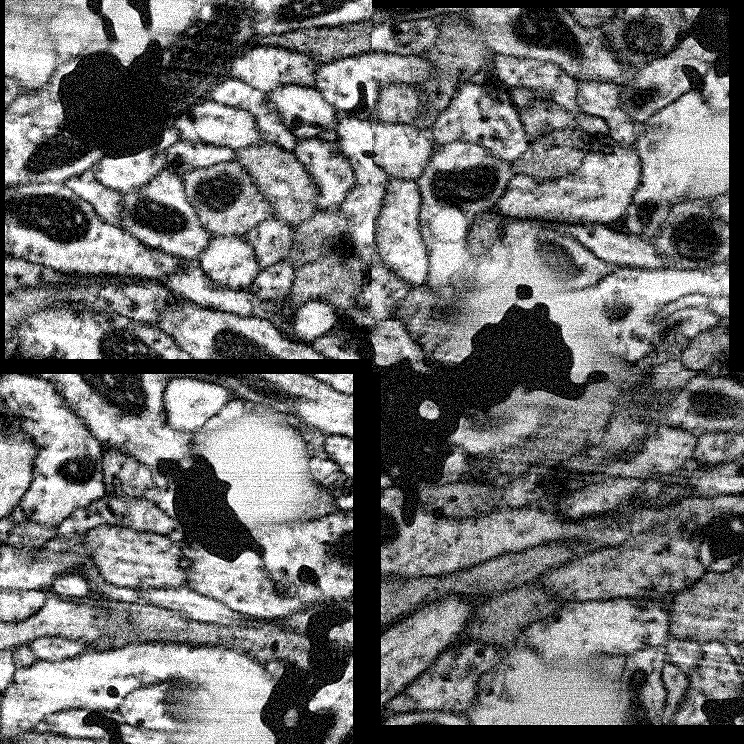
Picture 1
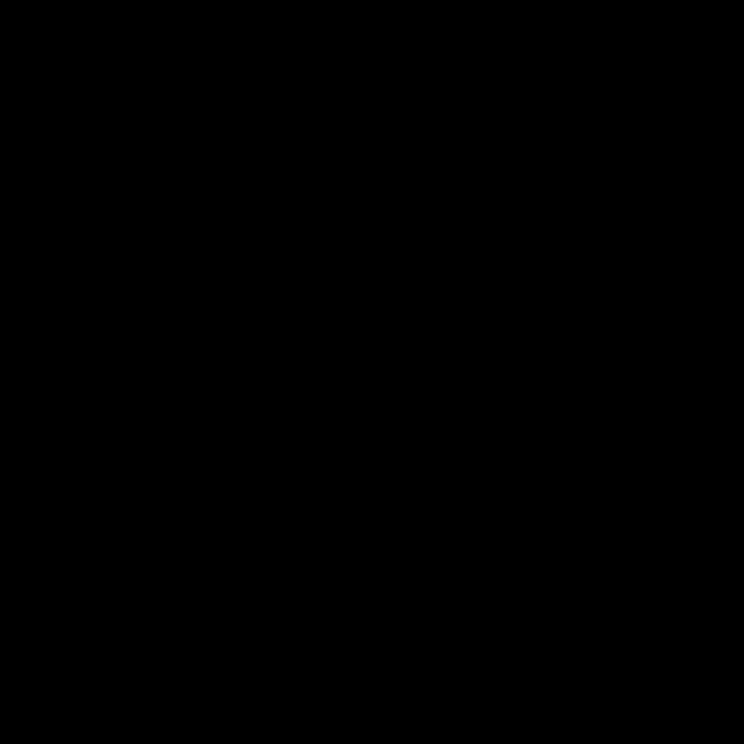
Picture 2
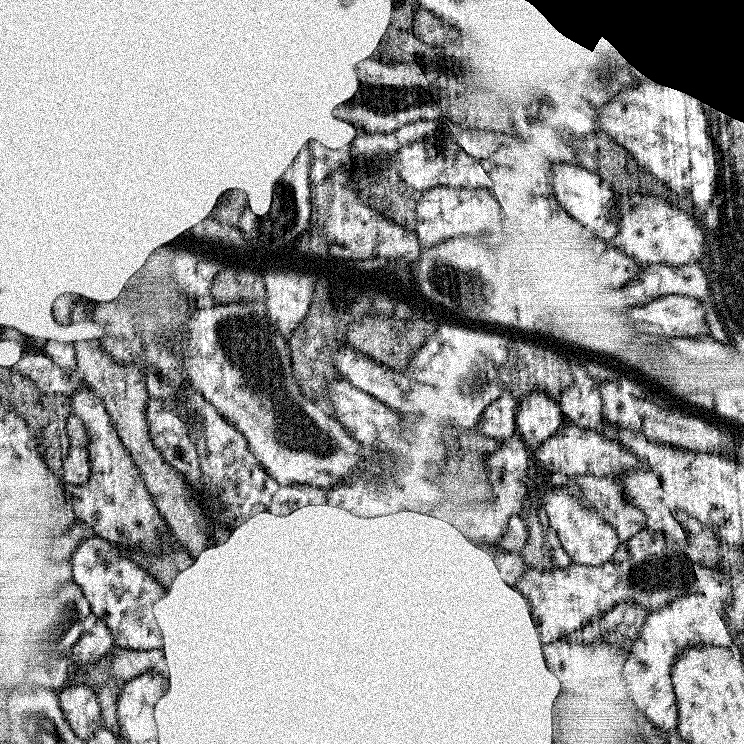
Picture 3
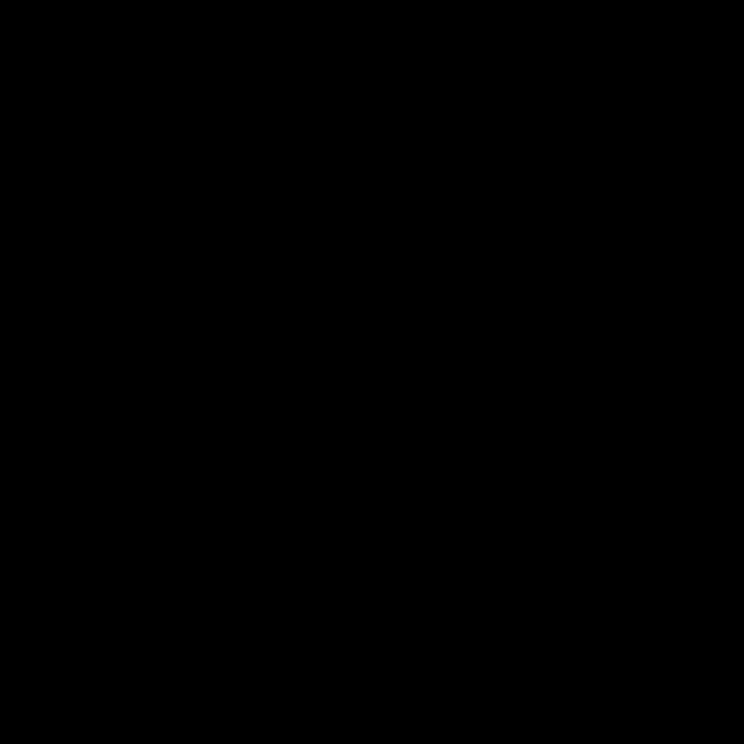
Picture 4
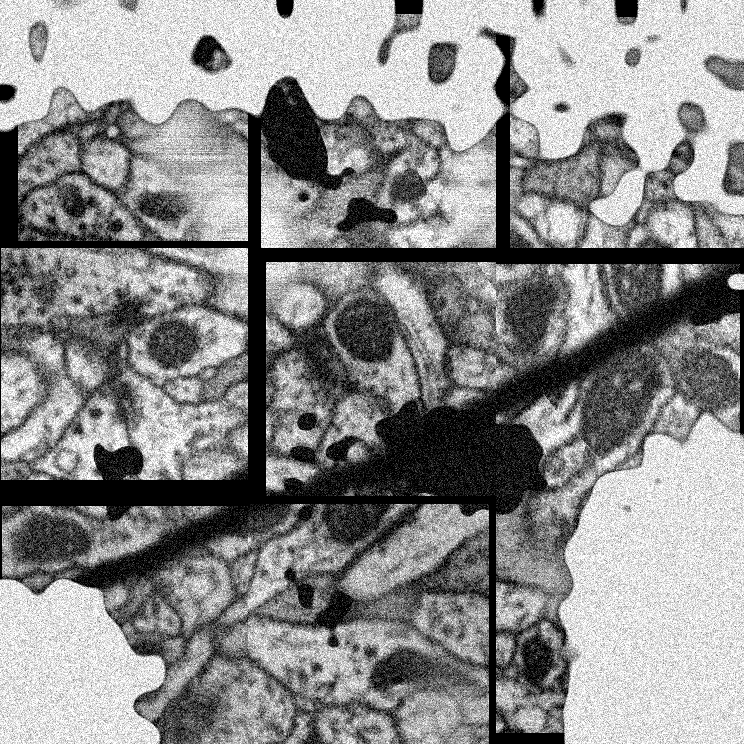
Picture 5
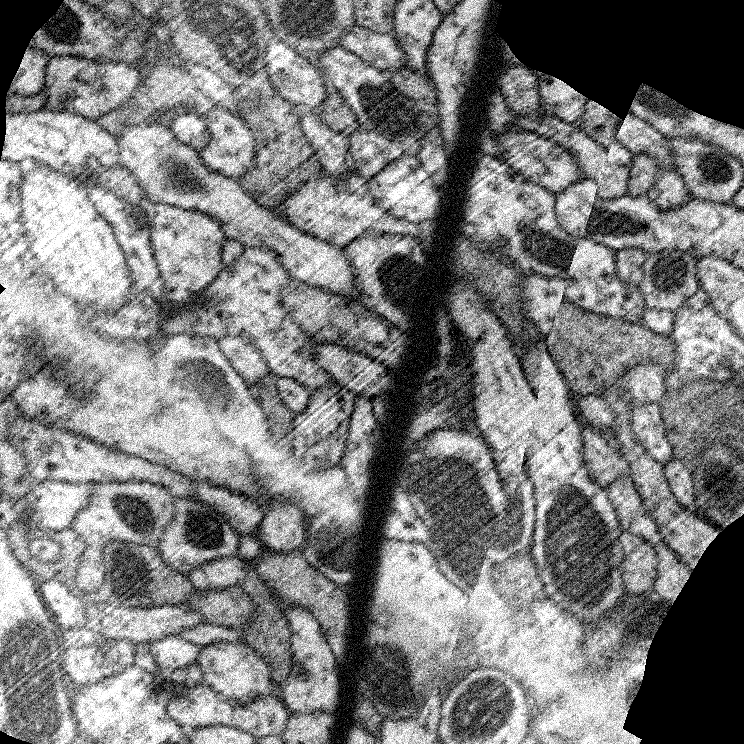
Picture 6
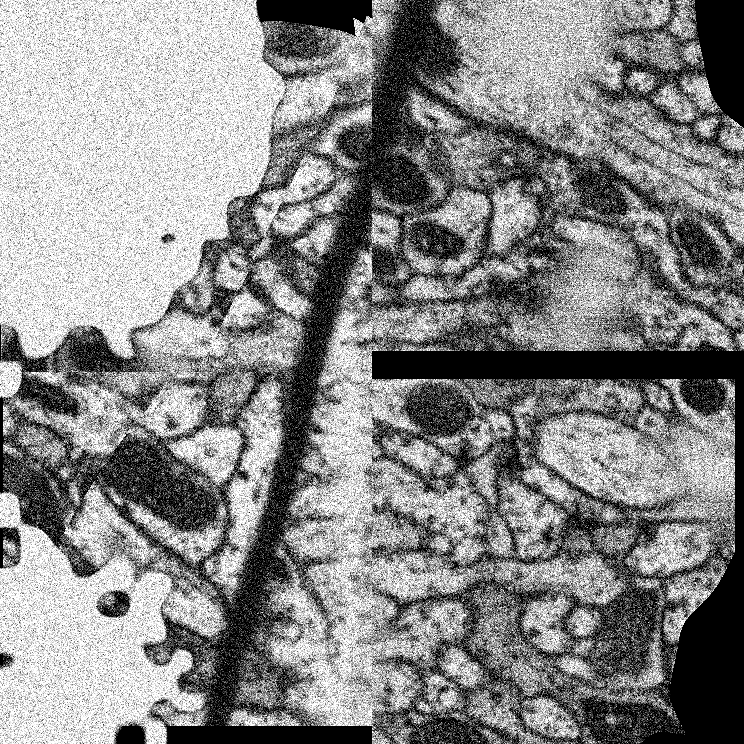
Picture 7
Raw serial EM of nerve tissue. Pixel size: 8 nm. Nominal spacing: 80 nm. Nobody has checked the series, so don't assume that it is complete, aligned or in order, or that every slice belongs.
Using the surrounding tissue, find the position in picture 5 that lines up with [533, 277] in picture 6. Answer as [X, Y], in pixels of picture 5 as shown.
[421, 634]

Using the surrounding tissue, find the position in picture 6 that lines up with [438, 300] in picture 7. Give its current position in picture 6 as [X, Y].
[181, 471]

